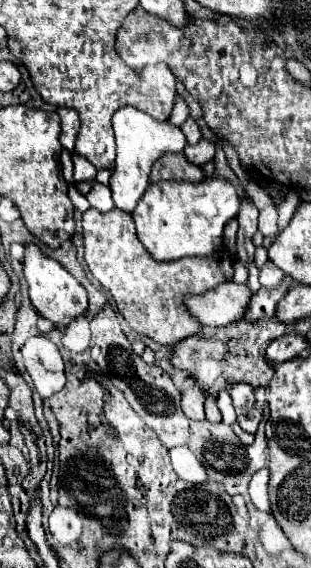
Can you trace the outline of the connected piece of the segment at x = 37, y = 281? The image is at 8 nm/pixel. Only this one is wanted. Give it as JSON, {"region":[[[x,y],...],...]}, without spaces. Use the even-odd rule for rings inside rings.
{"region":[[[28,243],[24,253],[24,277],[28,281],[28,295],[36,311],[56,323],[56,327],[66,327],[70,321],[74,321],[78,315],[86,313],[88,297],[86,289],[54,259],[50,259],[38,245]]]}

